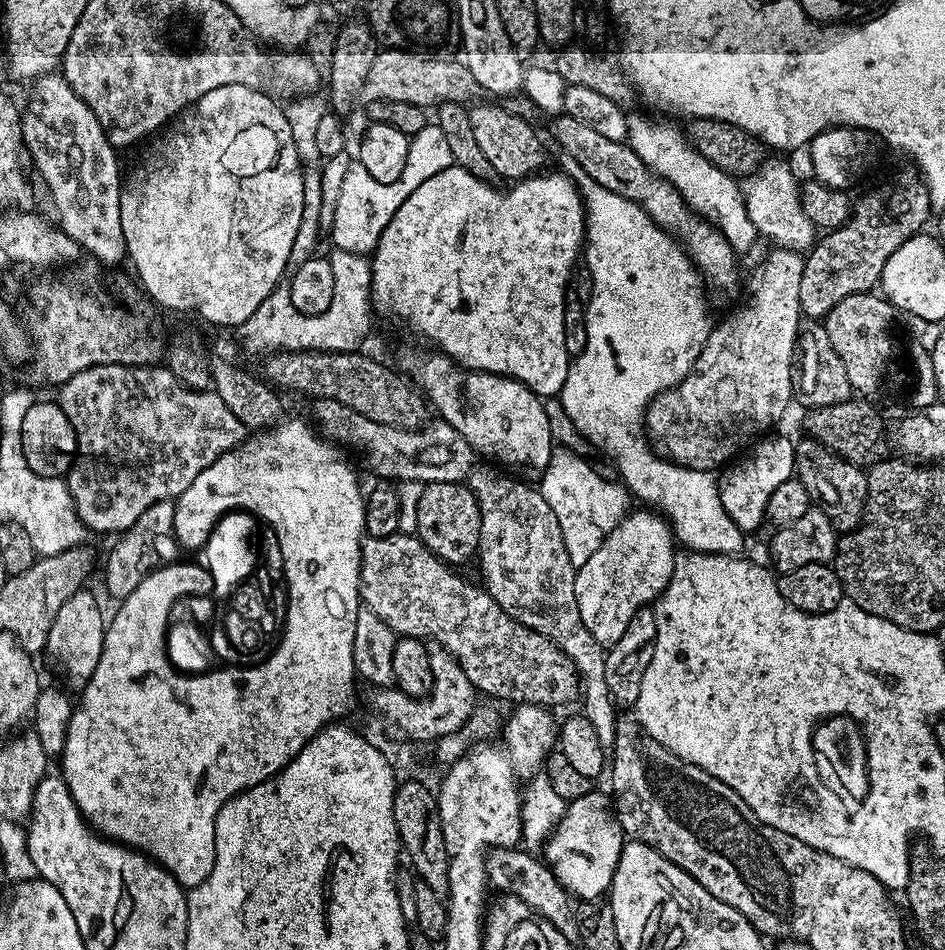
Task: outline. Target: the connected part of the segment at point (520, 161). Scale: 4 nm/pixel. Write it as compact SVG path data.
M476 102L468 108L470 126L474 129L474 138L482 154L486 154L490 166L494 166L497 177L505 176L508 182L527 180L541 171L544 164L544 144L540 136L531 127L529 121L508 112L507 107L496 104Z

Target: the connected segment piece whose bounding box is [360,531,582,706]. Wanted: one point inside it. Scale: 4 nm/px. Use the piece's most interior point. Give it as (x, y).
(404, 583)

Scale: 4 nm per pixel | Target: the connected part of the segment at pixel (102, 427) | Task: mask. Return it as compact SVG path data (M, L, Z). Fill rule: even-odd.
M131 364L90 366L86 370L74 374L74 378L70 378L65 384L59 385L58 392L60 392L60 397L58 397L60 409L66 414L76 435L76 459L72 461L72 466L66 473L68 493L72 495L78 518L84 523L84 527L89 533L119 534L126 531L130 526L134 526L134 522L138 522L138 518L142 518L145 510L150 510L150 506L154 506L154 502L175 501L179 498L188 489L190 482L194 482L194 478L198 478L198 474L202 474L202 470L206 470L206 466L213 464L219 456L226 454L232 448L243 444L246 439L244 423L238 418L234 418L234 413L226 407L226 402L222 402L222 398L218 398L216 392L187 388L185 384L176 379L174 373L167 366L133 366Z

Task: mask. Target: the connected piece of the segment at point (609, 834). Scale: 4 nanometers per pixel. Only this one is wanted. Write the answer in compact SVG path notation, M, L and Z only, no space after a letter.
M593 790L590 794L582 794L582 798L571 801L567 805L564 817L556 824L544 841L543 859L546 861L556 881L560 883L565 893L577 896L580 900L596 900L600 895L607 893L612 887L612 879L620 861L620 855L626 843L622 826L616 817L613 801L607 791Z

